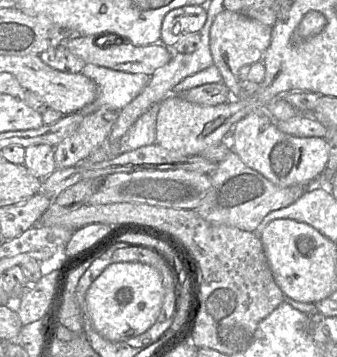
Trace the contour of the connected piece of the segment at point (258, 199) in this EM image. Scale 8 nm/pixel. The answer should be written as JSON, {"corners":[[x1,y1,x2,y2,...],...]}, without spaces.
{"corners":[[230,151,210,174,211,187,196,210,206,221,236,227,254,232,263,219,270,213,285,208,299,199,309,185,280,187,263,175,248,167,239,156]]}

